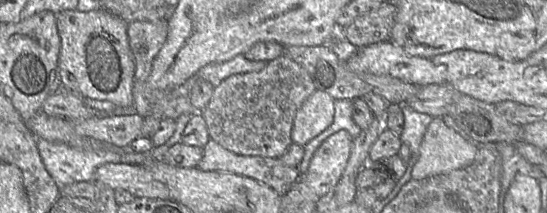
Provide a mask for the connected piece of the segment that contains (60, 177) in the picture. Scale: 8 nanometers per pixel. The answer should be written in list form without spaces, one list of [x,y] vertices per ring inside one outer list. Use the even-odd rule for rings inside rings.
[[[183,114],[179,116],[176,120],[176,129],[172,137],[162,146],[154,146],[150,153],[138,153],[132,150],[129,146],[118,147],[115,145],[105,145],[103,143],[98,144],[100,147],[92,149],[76,149],[64,143],[50,142],[45,139],[37,139],[37,146],[47,171],[55,180],[62,195],[62,188],[66,185],[81,181],[94,181],[97,168],[103,164],[127,163],[143,165],[150,158],[163,161],[168,149],[181,142],[183,132],[191,117],[191,114]]]

